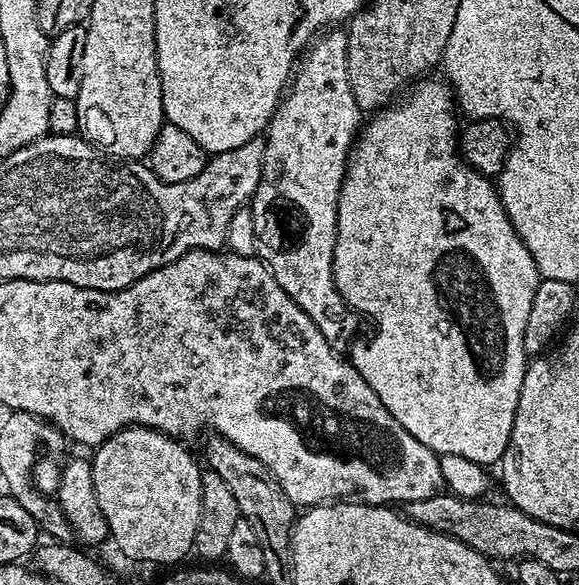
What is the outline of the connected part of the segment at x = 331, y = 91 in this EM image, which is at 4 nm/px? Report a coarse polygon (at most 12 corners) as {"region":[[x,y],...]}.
{"region":[[348,35],[300,55],[250,199],[256,253],[329,340],[362,126]]}

